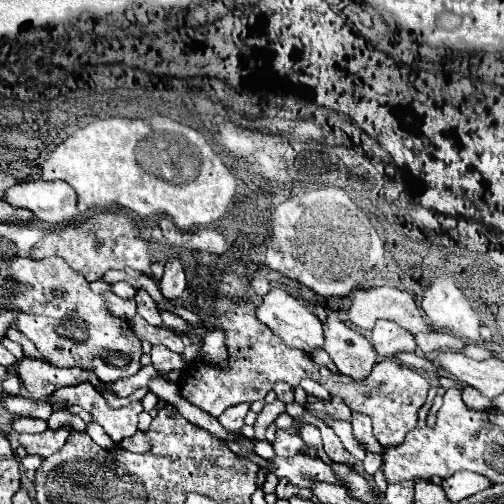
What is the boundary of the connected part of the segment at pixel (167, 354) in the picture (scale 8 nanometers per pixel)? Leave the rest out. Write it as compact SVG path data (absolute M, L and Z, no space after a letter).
M152 346L150 358L152 358L152 366L160 374L172 372L172 370L182 370L184 368L184 360L178 354L174 354L172 350L164 348L164 346Z

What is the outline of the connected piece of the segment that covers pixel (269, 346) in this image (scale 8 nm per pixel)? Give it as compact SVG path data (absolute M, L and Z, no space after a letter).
M234 262L226 266L222 276L212 276L210 282L216 294L212 328L222 330L226 336L228 368L224 370L214 364L190 364L188 370L184 370L186 376L180 376L178 382L180 396L212 416L220 416L226 408L240 402L262 400L278 380L298 386L302 378L310 378L314 372L320 372L306 352L284 346L280 338L276 338L276 334L272 334L272 330L256 318L256 306L260 306L262 296L250 296L250 282L246 280L246 268Z

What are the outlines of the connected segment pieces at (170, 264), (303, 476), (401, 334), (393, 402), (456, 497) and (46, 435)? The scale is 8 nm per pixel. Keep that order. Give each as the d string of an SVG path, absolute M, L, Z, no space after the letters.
M174 256L164 266L164 276L160 280L160 292L164 294L164 298L176 300L182 296L184 290L186 290L186 276L184 276L182 258Z
M296 454L294 458L274 458L268 460L276 464L276 476L288 478L292 484L300 482L302 486L310 488L310 478L316 482L328 482L328 484L340 484L340 480L330 472L328 464L324 464L320 458L312 458L306 454Z
M380 320L372 330L372 346L380 356L390 358L392 354L398 354L398 352L414 352L416 340L408 330L400 328L398 324Z
M384 360L374 366L368 378L358 382L352 380L352 402L346 404L350 404L352 412L362 412L372 418L372 434L384 448L388 448L400 444L404 436L412 428L416 428L418 410L426 400L428 388L430 388L428 378L398 364L396 360Z
M456 472L448 480L442 480L442 488L446 492L446 498L452 502L460 502L484 488L488 488L492 482L480 474L472 472Z
M62 426L58 430L46 430L42 434L20 434L18 442L24 446L26 454L36 454L40 458L52 456L56 450L60 450L70 434L68 426Z

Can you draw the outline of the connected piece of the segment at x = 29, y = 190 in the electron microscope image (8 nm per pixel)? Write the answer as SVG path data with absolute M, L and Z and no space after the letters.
M28 180L20 182L4 192L4 200L12 206L30 210L38 220L62 226L62 222L72 222L78 216L76 192L66 182L46 182Z

